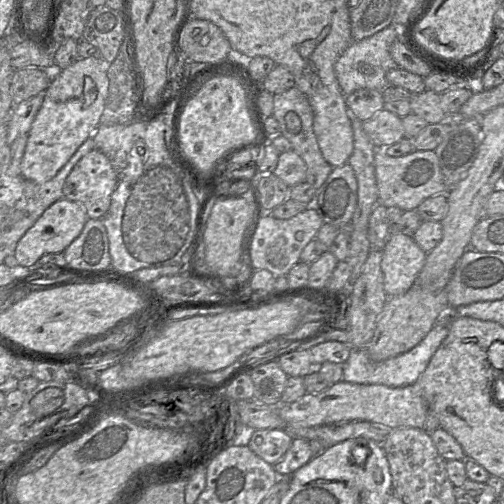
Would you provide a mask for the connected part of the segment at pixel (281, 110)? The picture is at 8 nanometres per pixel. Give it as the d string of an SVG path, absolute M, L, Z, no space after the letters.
M296 86L274 94L273 115L280 126L281 134L291 143L296 152L306 164L305 181L315 189L319 189L325 182L333 167L324 159L313 130L314 113L307 96Z

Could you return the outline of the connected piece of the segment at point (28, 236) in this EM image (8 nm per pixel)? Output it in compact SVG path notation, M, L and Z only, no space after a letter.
M66 198L59 199L44 211L18 242L14 253L18 263L30 267L45 254L62 253L80 235L87 220L83 204Z

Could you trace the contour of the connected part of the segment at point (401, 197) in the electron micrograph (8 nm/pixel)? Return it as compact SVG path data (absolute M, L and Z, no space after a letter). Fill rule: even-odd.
M376 149L375 177L378 202L385 207L396 206L403 211L413 210L426 198L447 192L435 151L414 150L400 157L391 157L383 150Z

